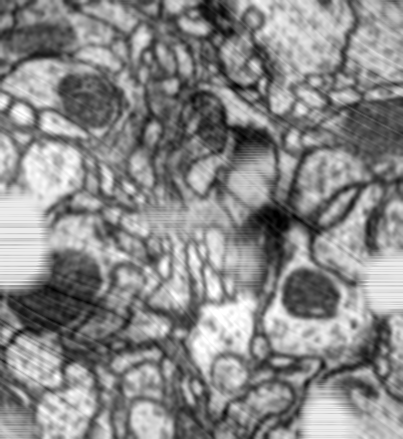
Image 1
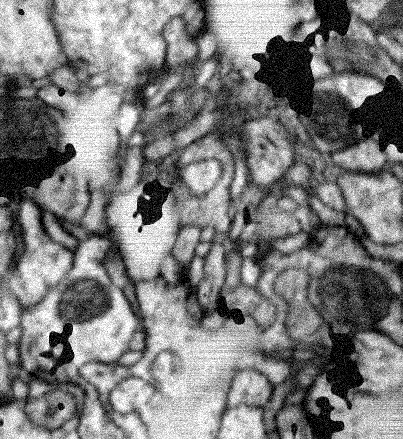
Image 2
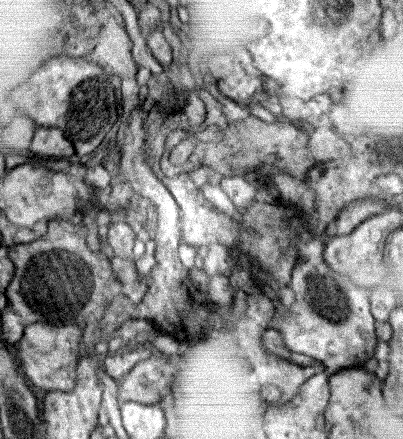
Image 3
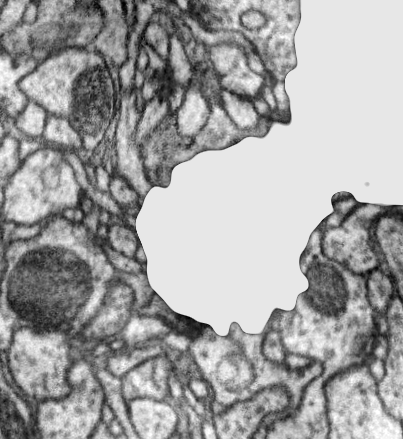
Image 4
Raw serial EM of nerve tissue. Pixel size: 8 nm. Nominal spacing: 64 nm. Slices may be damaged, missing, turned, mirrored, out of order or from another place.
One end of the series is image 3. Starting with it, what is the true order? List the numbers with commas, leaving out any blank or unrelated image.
3, 4, 1, 2

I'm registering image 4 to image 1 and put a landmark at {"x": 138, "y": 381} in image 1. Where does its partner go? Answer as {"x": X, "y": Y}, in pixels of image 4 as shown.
{"x": 136, "y": 380}

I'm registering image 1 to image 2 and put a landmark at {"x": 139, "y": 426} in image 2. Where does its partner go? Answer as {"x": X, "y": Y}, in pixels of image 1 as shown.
{"x": 263, "y": 432}

